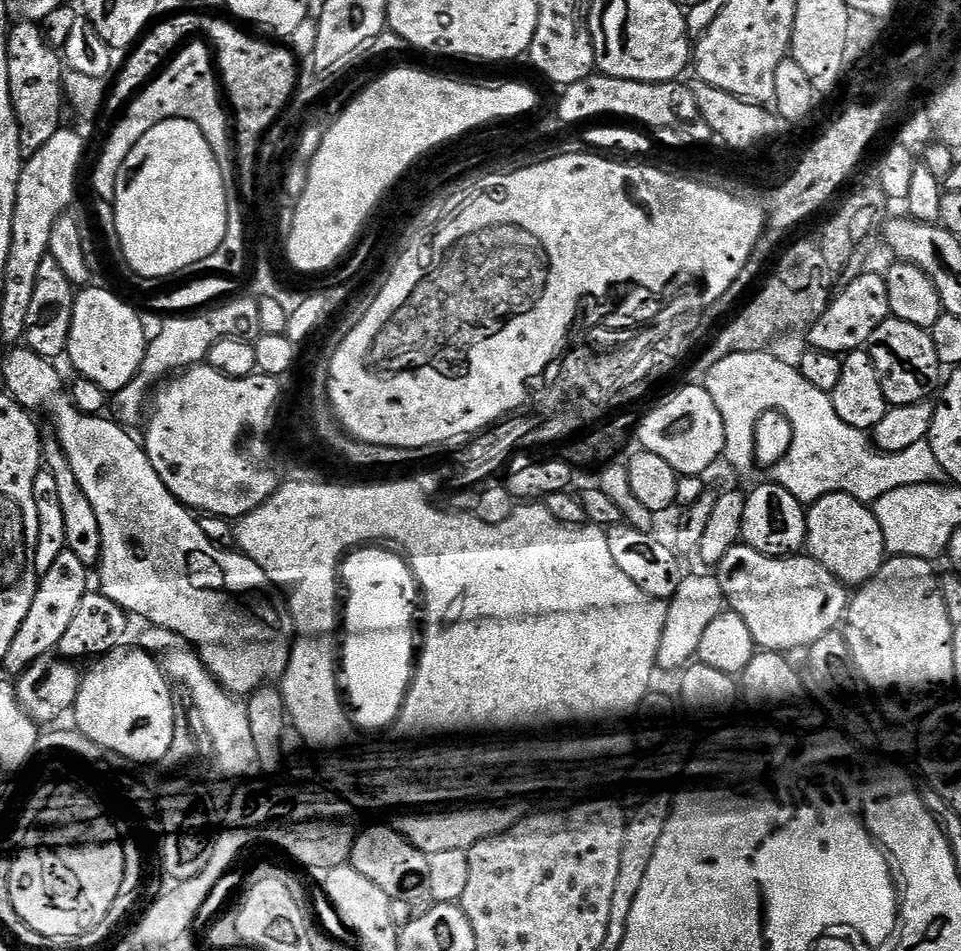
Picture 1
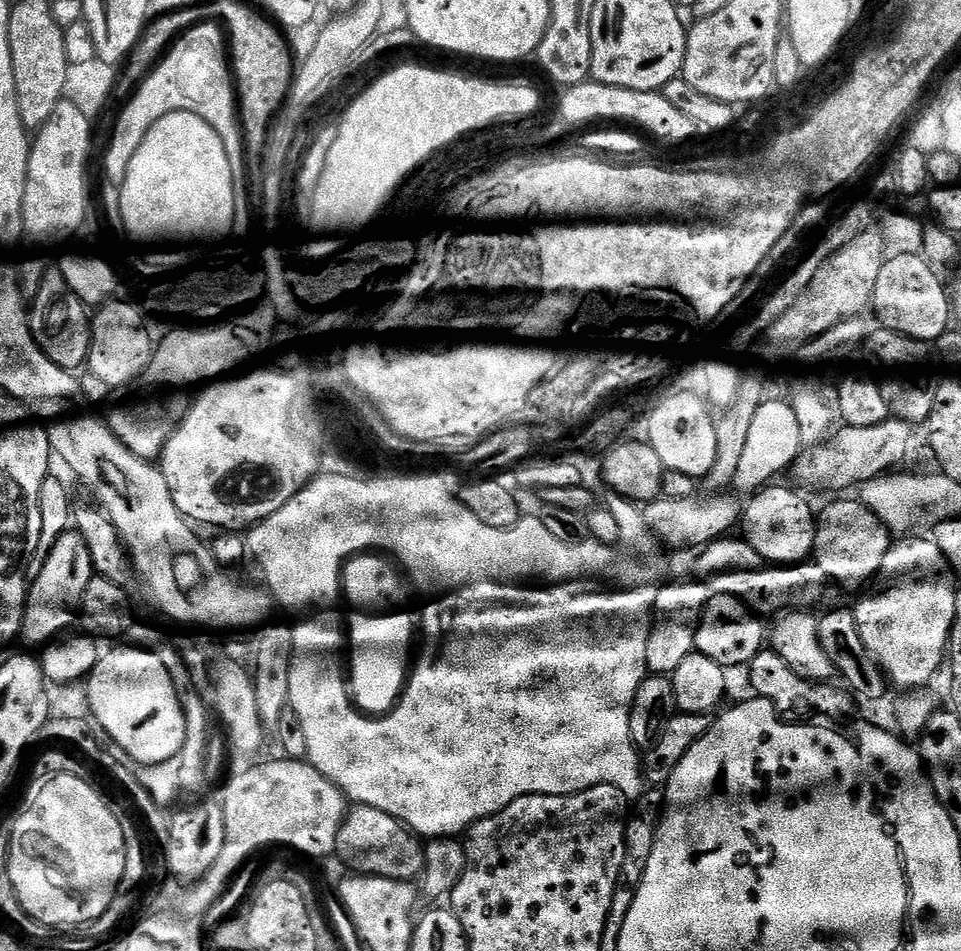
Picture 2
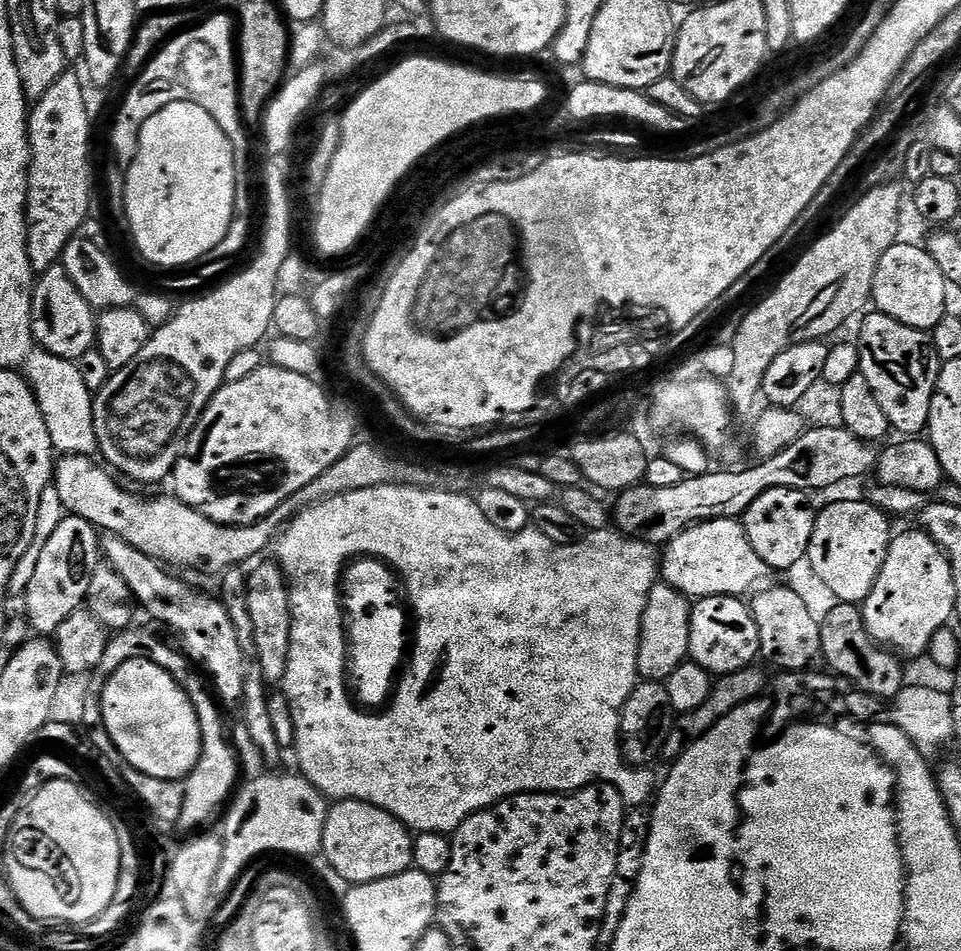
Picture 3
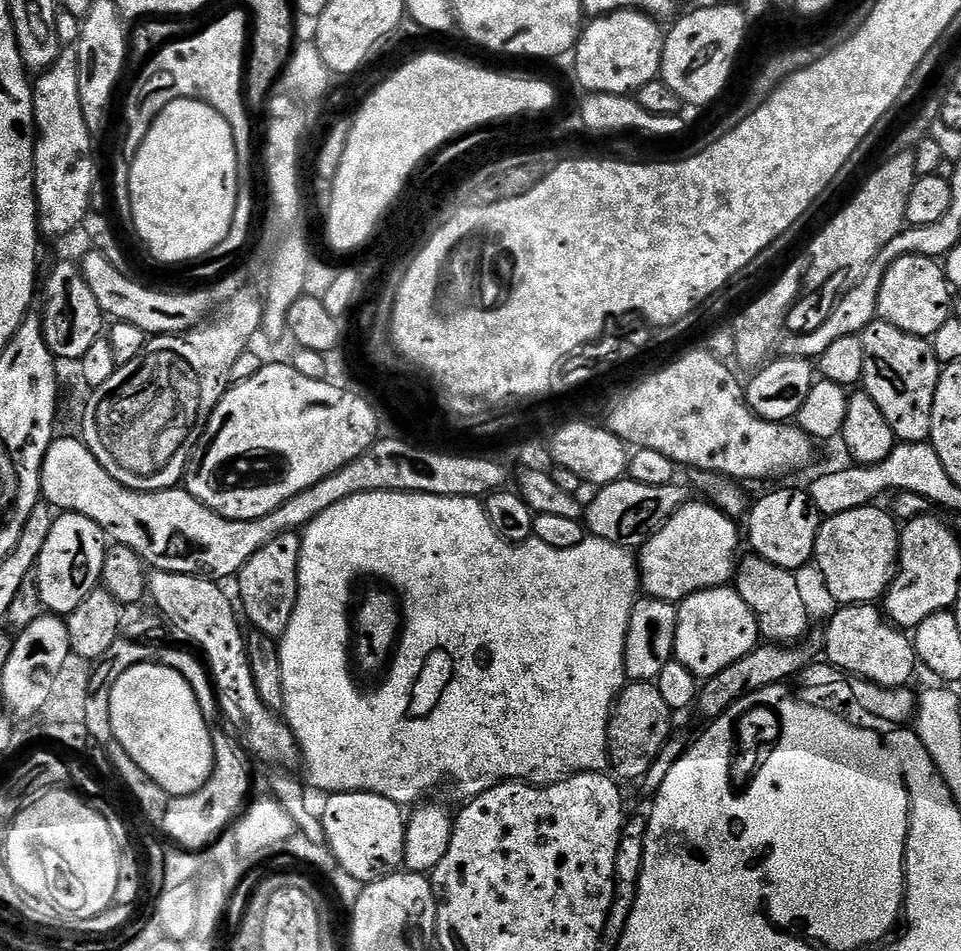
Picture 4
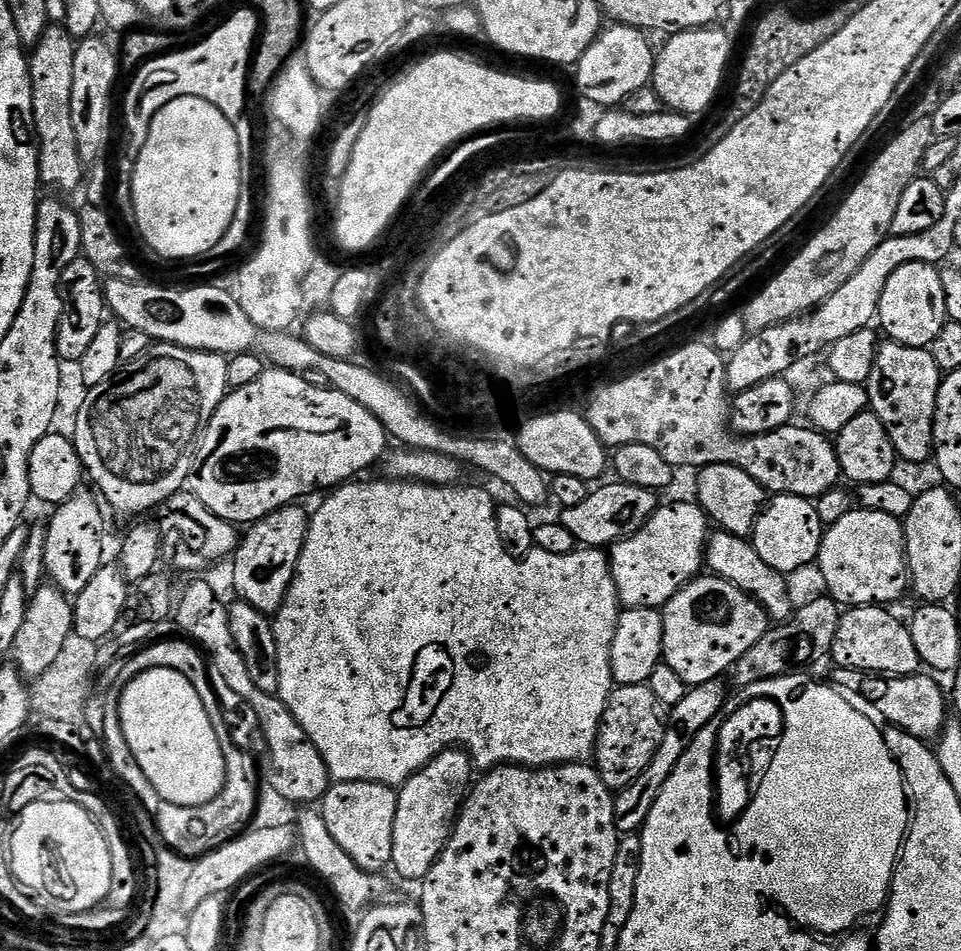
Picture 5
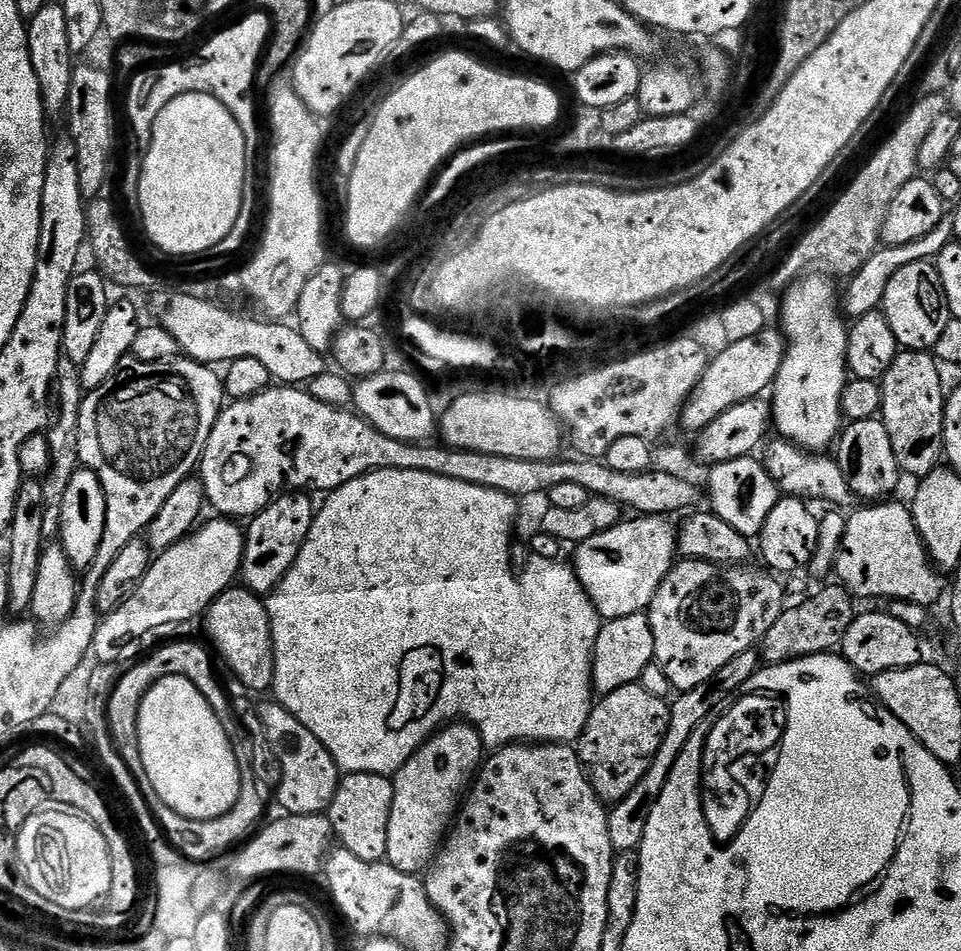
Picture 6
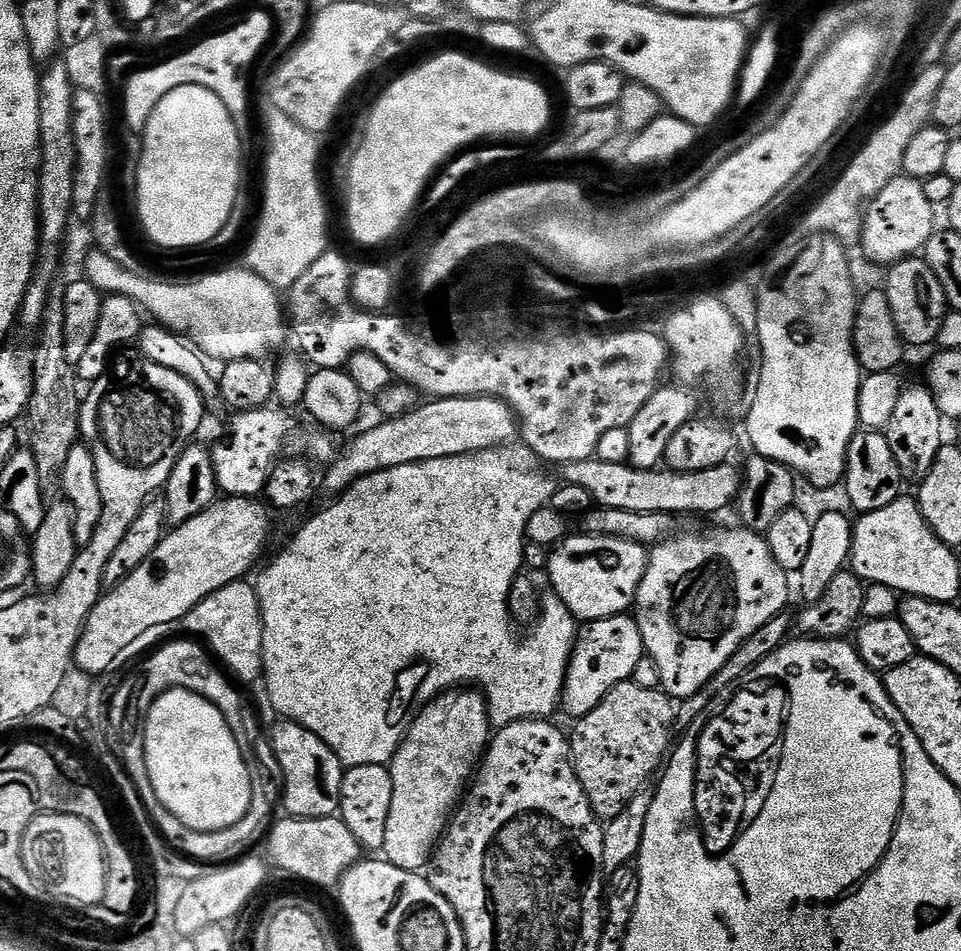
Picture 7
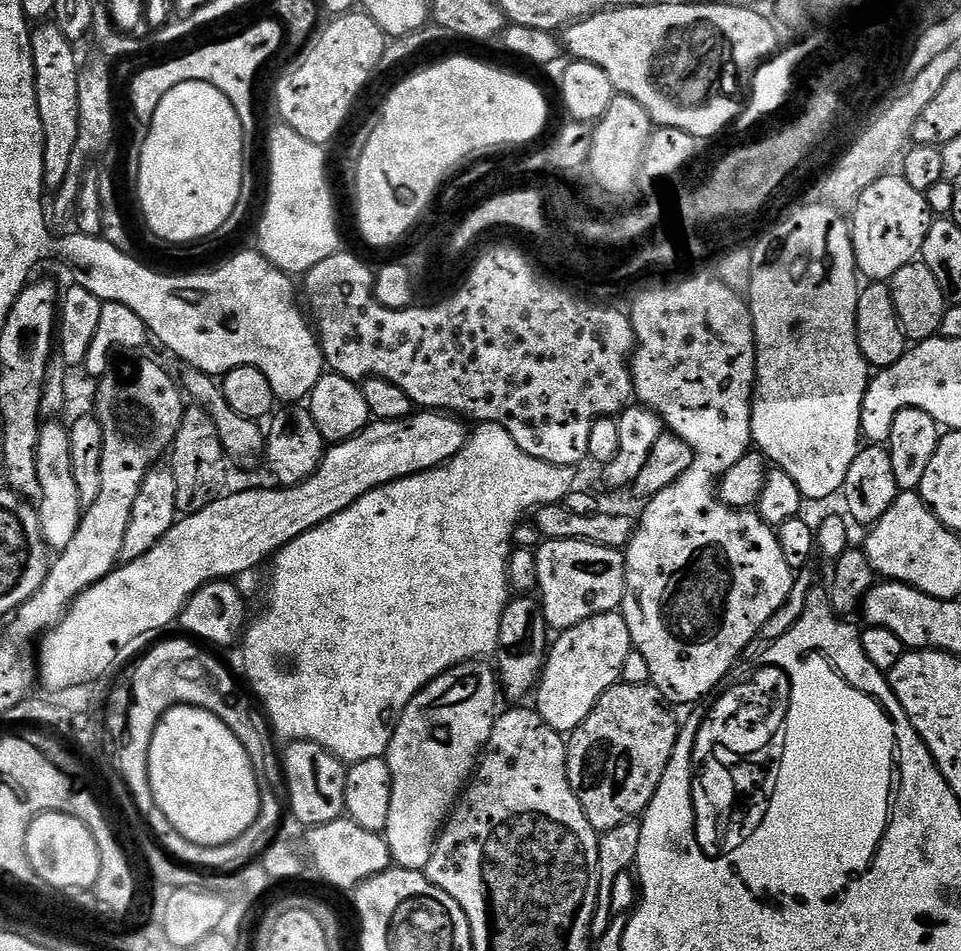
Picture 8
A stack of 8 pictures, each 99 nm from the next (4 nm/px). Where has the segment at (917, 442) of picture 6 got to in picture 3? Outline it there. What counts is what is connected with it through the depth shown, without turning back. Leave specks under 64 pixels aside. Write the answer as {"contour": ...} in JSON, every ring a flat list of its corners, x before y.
{"contour":[[872,310,860,324,859,375,870,382,882,414,886,414,889,429,901,432,904,438,916,438,927,429,930,418,930,402,934,398,936,383,940,377,942,361,932,344,929,333,902,326,894,318]]}

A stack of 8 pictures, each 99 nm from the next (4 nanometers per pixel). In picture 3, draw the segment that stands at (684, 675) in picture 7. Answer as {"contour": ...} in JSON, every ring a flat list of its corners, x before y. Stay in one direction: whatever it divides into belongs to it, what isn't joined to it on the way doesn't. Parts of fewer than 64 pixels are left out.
{"contour":[[702,596,691,605,690,634,687,655,691,663,702,666,713,677,749,667,761,655,759,628,752,609,743,599,734,596]]}

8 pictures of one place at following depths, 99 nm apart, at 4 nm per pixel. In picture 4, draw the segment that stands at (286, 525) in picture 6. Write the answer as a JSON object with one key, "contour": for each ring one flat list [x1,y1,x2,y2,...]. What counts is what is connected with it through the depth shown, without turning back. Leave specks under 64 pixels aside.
{"contour":[[287,532,286,534,278,534,278,538,273,538,272,541,266,542,266,546,262,546,262,550,258,550,258,554,254,554,254,558,250,558,250,562,246,562,246,566,242,566,238,577,238,583,240,583,238,608,242,613,243,619,245,621,248,619,253,624,251,627,255,631,271,638,279,638,284,635,286,626,290,626,290,618,294,614,294,606,296,605,299,565,300,536,294,532]]}

